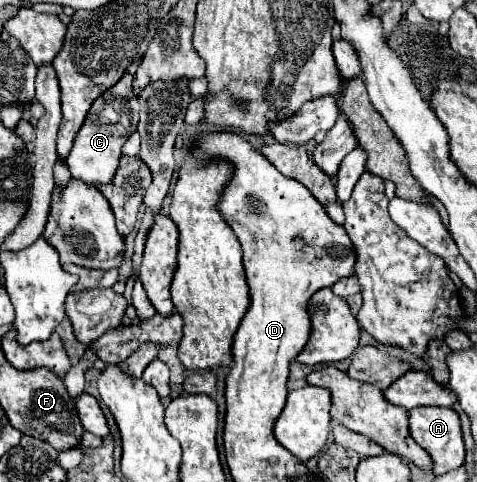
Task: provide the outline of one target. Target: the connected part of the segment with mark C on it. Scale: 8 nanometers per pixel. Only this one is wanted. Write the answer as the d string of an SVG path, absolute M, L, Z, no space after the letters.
M125 73L111 89L107 89L101 97L97 97L85 117L83 127L79 129L71 153L67 157L69 171L75 179L81 179L91 185L109 183L119 167L121 147L129 139L129 135L137 129L139 121L139 101L133 95L133 75Z

